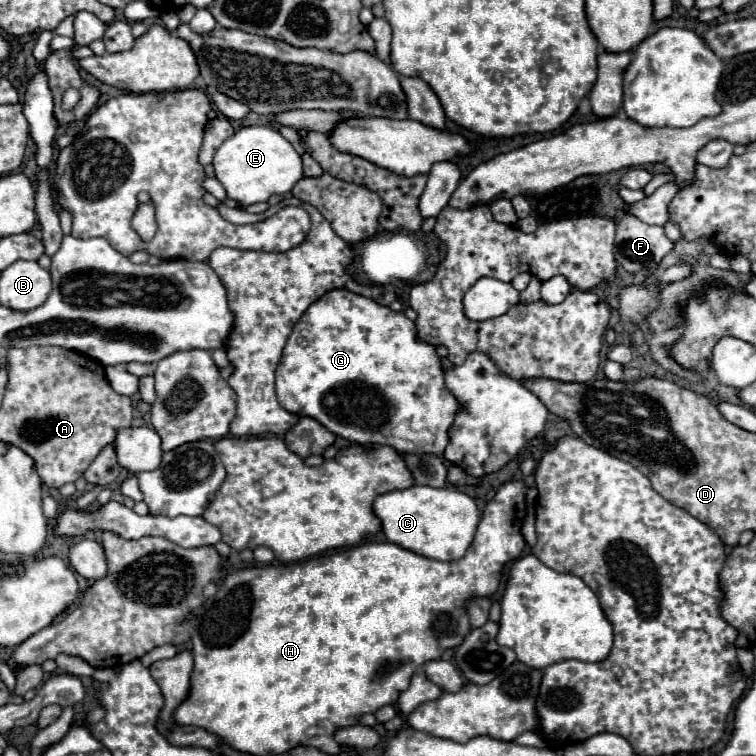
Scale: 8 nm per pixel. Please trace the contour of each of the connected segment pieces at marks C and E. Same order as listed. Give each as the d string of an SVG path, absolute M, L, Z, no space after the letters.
M415 484L407 490L387 492L375 498L373 510L381 518L389 542L433 560L459 560L467 552L481 520L475 500L453 486L425 488Z
M245 126L227 138L213 158L215 176L223 184L229 198L241 204L267 202L271 194L289 192L303 178L301 156L289 140L269 126Z

